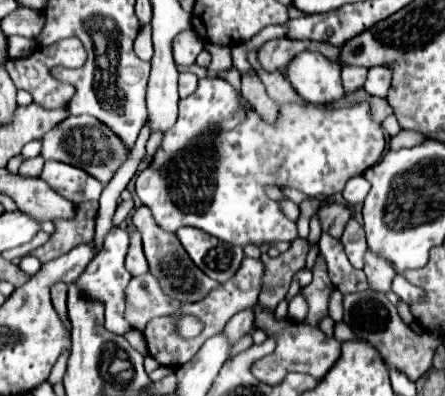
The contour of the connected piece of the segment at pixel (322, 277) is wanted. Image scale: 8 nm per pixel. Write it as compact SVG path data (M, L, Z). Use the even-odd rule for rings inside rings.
M321 254L317 256L317 262L313 266L313 282L309 286L305 286L303 292L309 302L309 314L307 314L305 322L311 326L317 326L319 318L327 316L327 302L333 292L333 284L327 276L327 266L325 266L325 260Z

